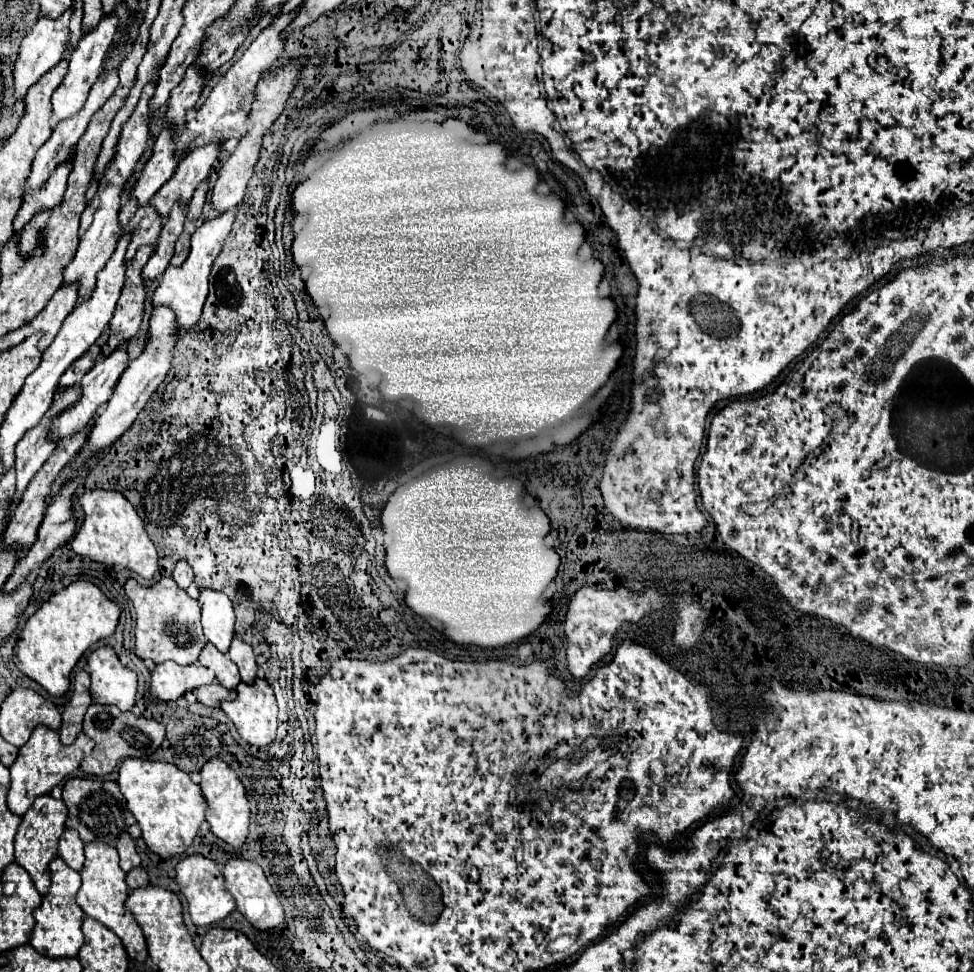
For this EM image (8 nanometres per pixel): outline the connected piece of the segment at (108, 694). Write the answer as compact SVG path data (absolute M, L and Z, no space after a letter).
M102 645L88 655L88 669L92 677L90 693L96 703L116 705L128 711L136 697L136 673L122 667L116 651L110 645Z

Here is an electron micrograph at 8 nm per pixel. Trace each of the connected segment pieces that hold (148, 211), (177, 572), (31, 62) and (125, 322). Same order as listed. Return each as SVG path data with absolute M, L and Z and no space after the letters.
M140 207L136 215L130 219L130 223L136 227L132 237L142 237L142 245L156 243L162 229L162 219L152 207Z
M178 561L176 567L174 567L174 571L172 571L172 579L178 583L178 587L186 589L192 583L192 577L194 577L192 567L186 561Z
M68 9L66 13L62 13L62 17L58 21L50 19L50 17L44 17L40 19L32 31L26 33L26 37L22 39L20 43L20 49L18 49L18 57L12 65L12 77L14 77L14 97L16 99L22 99L28 91L30 85L34 85L52 65L56 65L60 59L62 59L62 47L68 43L68 23L70 23L70 13L72 9Z
M140 247L136 255L126 265L126 279L120 293L120 299L116 303L114 317L110 321L110 337L100 353L100 357L110 355L112 351L124 347L136 333L144 315L144 281L140 277L142 267L146 265L148 257L152 255L154 247Z

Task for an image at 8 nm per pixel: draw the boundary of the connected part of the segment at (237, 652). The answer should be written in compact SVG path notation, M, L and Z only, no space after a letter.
M234 637L232 645L230 645L230 651L228 651L228 657L238 665L242 681L252 683L254 677L256 677L256 659L254 659L252 647L248 643L244 643L242 639Z

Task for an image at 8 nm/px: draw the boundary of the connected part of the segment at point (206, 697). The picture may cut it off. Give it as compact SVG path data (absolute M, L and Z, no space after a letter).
M219 683L202 686L200 689L194 689L192 693L196 695L197 701L210 707L216 707L224 701L232 701L237 697L236 690L226 689Z

